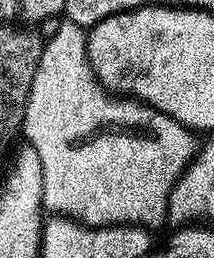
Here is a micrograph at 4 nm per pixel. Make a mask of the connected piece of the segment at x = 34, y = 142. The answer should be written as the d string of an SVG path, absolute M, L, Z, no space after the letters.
M64 20L52 34L49 42L43 43L38 60L38 68L34 72L34 80L30 88L28 106L24 109L24 124L22 132L28 136L29 145L35 147L42 160L42 178L44 180L44 208L49 215L63 216L73 222L79 222L88 228L97 226L127 226L129 228L153 228L160 226L169 217L169 205L173 198L173 191L181 180L181 175L191 165L198 154L196 146L197 135L180 122L175 122L169 114L163 114L161 110L155 110L152 106L145 106L142 102L135 100L119 100L117 97L109 96L104 88L96 80L96 74L88 63L88 48L86 45L85 27Z

